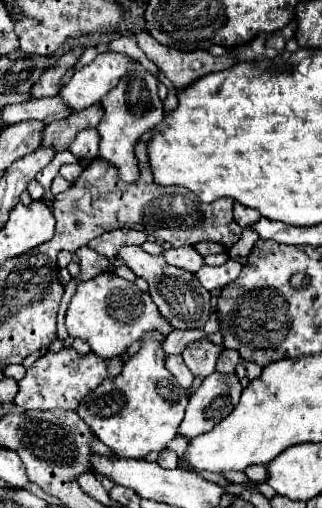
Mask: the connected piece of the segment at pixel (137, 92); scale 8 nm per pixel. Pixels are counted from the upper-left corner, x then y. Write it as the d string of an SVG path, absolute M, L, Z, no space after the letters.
M135 72L135 80L121 80L103 100L103 118L97 126L97 132L101 136L99 142L99 158L107 160L109 164L113 164L119 172L119 178L125 184L133 184L139 180L141 172L139 172L139 160L135 156L135 146L137 140L151 130L153 126L157 126L163 120L163 106L161 100L157 96L157 80L149 74L149 72Z

